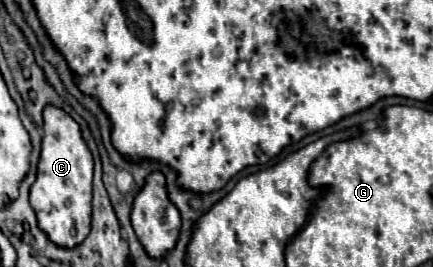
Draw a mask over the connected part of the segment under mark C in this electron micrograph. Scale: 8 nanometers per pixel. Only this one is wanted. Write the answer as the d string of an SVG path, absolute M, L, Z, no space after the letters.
M57 107L45 109L43 113L45 125L43 125L43 149L41 149L41 159L37 167L37 181L31 187L31 207L37 215L37 225L39 229L53 241L57 247L63 249L75 249L85 241L85 237L91 231L91 179L93 179L93 157L81 137L79 125L63 111Z

